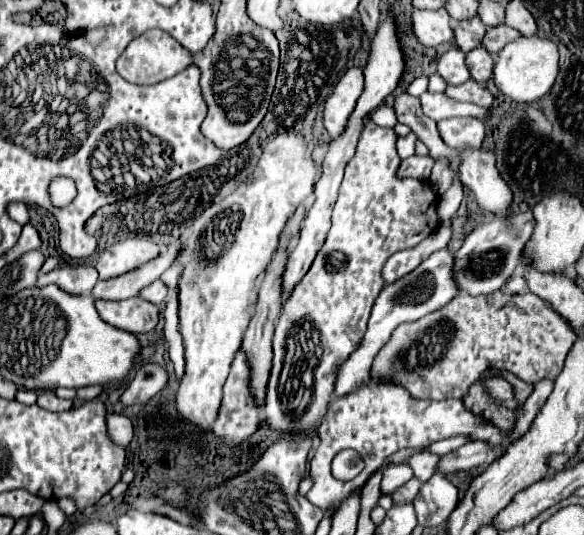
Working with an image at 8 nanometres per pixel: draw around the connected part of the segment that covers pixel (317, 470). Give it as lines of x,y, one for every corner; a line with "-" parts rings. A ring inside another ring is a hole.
369,379
367,385
359,385
359,389
351,391
349,395
333,399
329,405
327,421
321,423
317,435
321,443
315,451
315,457
311,459
309,475
313,479
313,487
307,493
307,499
321,511
339,509
341,503
351,497
351,493
365,487
365,483
383,467
389,455
401,449
419,449
443,437
455,435
465,435
471,441
491,441
491,445
499,445
499,441
503,441
503,435
485,419
469,413
463,407
461,399
413,399
405,389
399,389
399,385
391,385
391,381
375,383
373,379
-
341,449
355,449
365,461
365,469
361,471
361,475
345,483
337,481
331,475
331,461

